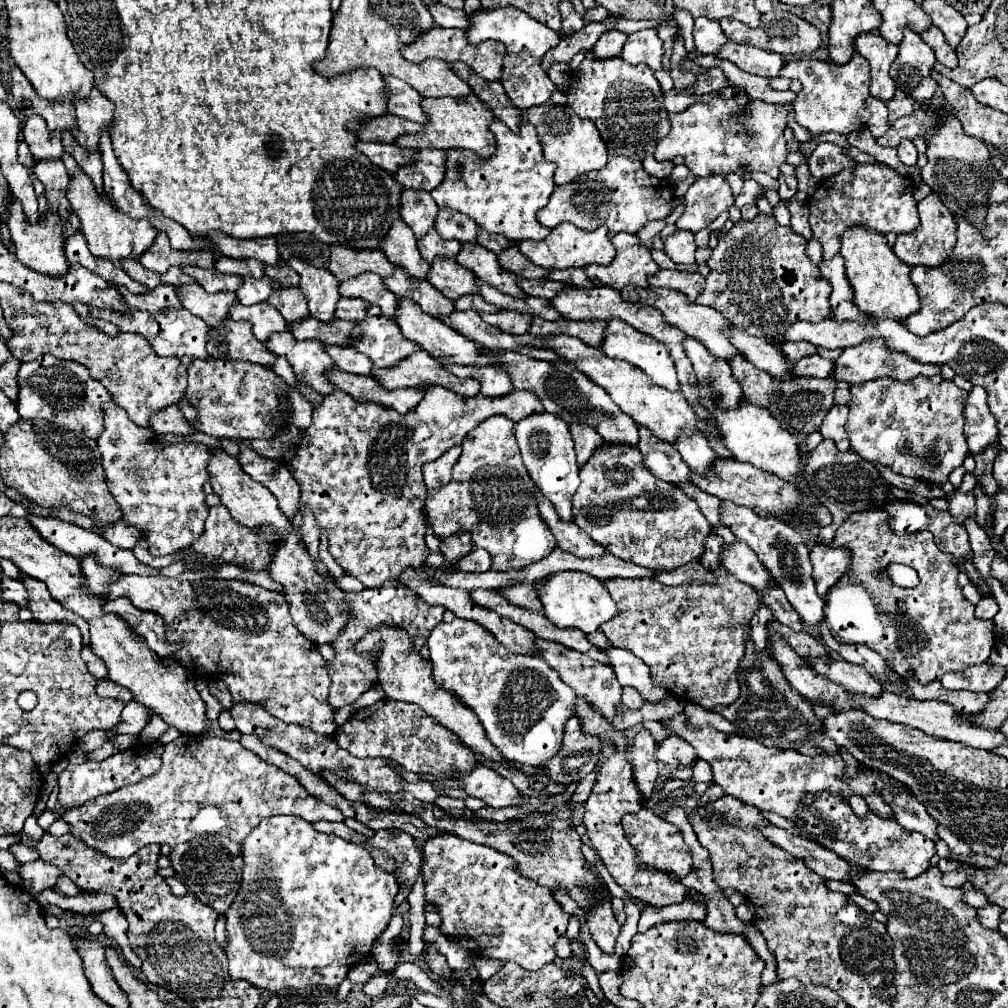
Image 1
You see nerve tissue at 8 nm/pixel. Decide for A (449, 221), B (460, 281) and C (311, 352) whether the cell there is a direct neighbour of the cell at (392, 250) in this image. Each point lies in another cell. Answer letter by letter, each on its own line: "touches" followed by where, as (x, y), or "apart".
A: apart
B: touches (428, 271)
C: apart

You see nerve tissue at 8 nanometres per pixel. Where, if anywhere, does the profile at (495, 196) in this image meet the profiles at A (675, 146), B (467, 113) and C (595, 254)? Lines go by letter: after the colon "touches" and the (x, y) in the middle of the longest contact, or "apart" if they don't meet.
A: apart
B: touches (476, 153)
C: touches (535, 239)

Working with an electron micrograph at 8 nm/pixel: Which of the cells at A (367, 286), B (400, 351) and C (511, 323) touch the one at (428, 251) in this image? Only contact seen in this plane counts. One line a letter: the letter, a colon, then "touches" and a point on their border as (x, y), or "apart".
A: apart
B: apart
C: apart

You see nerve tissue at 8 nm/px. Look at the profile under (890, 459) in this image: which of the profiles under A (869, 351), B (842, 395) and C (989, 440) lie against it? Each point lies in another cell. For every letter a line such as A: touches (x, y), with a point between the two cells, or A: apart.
A: touches (895, 379)
B: touches (851, 395)
C: touches (963, 423)

